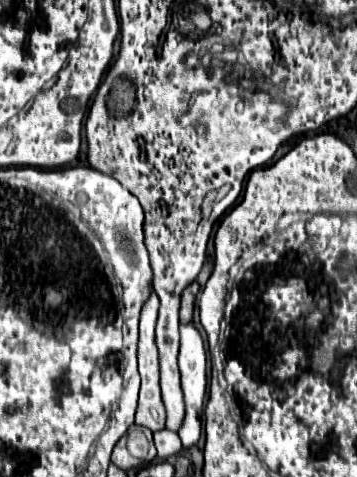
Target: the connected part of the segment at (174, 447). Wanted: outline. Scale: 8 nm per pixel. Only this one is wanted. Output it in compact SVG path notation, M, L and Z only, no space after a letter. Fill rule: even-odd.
M170 430L154 432L154 444L158 448L158 458L160 460L168 460L170 456L176 456L182 450L182 442L180 442L178 434L170 432Z

